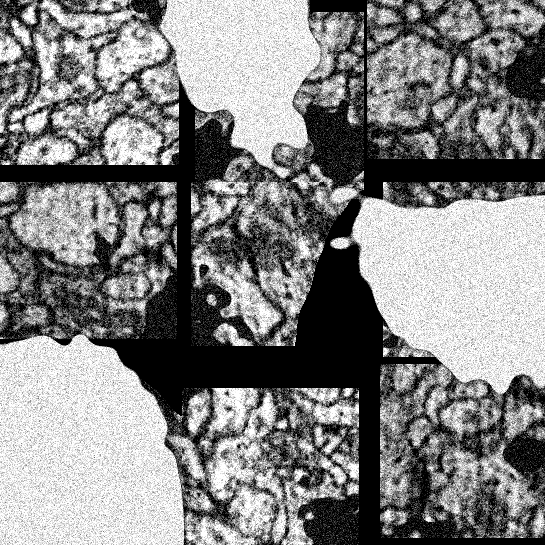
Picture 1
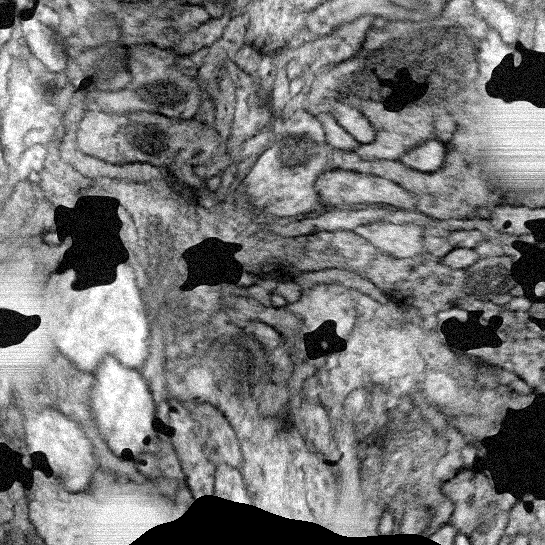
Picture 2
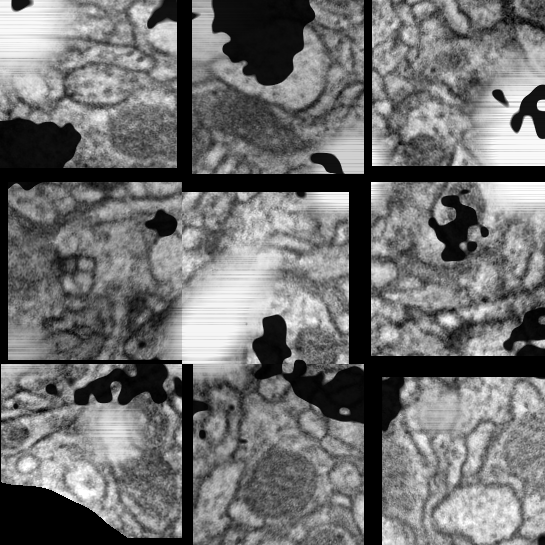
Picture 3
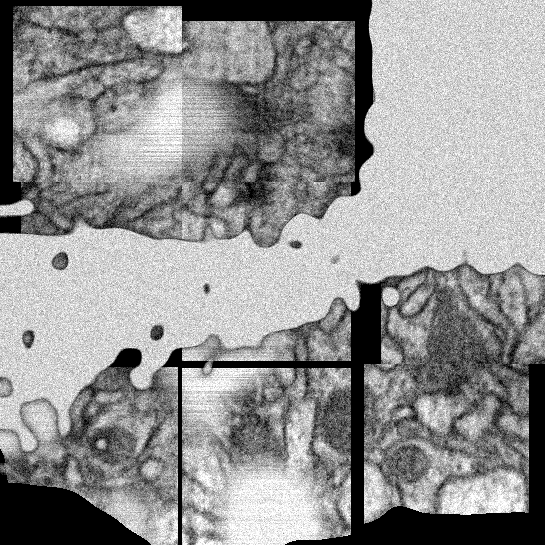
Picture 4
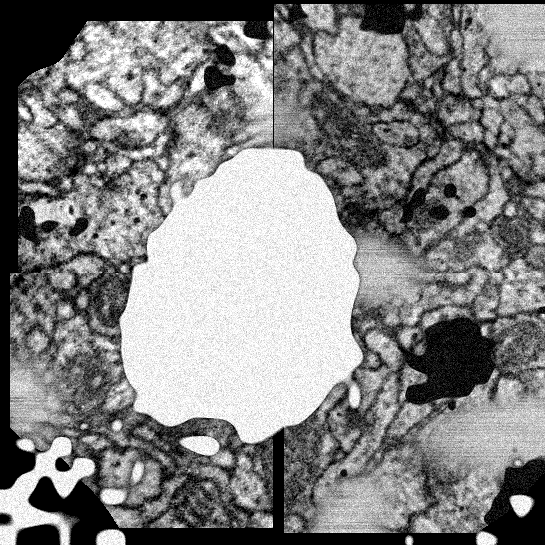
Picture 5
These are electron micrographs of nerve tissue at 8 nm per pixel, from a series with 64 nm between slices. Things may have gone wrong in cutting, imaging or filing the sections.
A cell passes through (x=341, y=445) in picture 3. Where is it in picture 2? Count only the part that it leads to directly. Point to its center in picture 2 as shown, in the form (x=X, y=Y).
(x=444, y=125)

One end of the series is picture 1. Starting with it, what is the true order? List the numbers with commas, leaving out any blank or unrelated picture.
1, 5, 2, 4, 3

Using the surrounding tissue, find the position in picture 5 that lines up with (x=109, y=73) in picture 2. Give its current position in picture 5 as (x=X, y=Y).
(x=505, y=231)

